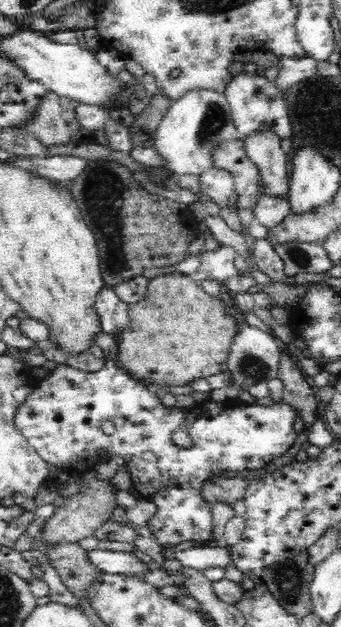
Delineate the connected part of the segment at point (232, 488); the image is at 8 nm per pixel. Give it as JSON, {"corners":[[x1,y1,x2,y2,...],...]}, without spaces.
{"corners":[[215,475,203,484,199,495,205,501,215,504,215,502,226,502,233,506,234,502,241,500,245,496,248,480,241,477,224,478]]}

